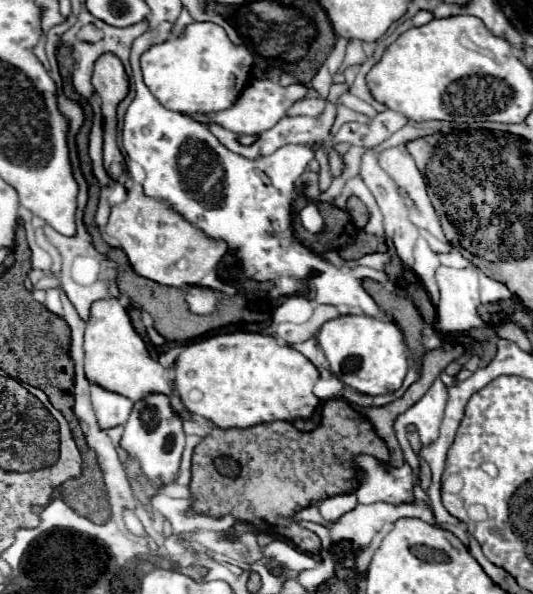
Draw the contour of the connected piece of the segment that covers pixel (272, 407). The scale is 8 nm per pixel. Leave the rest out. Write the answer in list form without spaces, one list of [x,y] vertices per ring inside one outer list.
[[[243,331],[215,335],[187,345],[179,353],[175,367],[175,387],[185,409],[193,415],[209,419],[221,429],[247,429],[271,421],[293,423],[295,419],[309,419],[315,407],[319,405],[319,399],[313,395],[313,385],[317,383],[317,379],[319,373],[313,363],[293,347],[279,343],[275,337]]]

